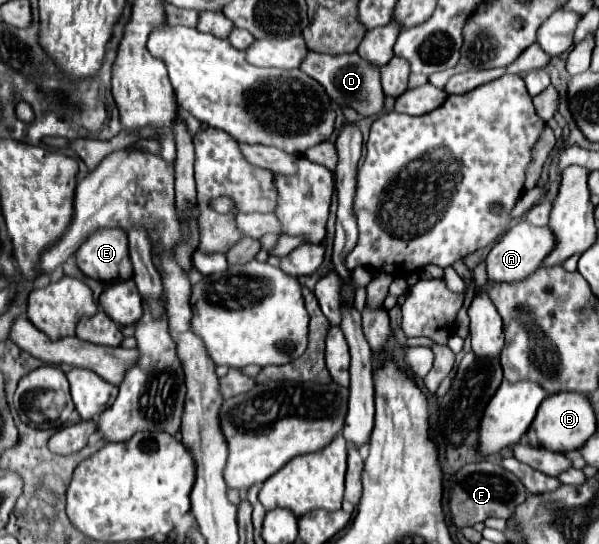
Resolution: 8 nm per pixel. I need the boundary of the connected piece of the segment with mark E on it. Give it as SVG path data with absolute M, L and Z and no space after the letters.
M103 228L91 234L75 252L77 268L99 282L131 278L127 234L121 228Z

